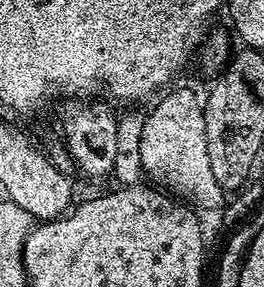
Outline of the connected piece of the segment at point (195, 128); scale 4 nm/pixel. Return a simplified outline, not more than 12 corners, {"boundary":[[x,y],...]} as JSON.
{"boundary":[[186,87],[144,118],[143,174],[195,210],[226,193],[211,172],[203,100]]}

